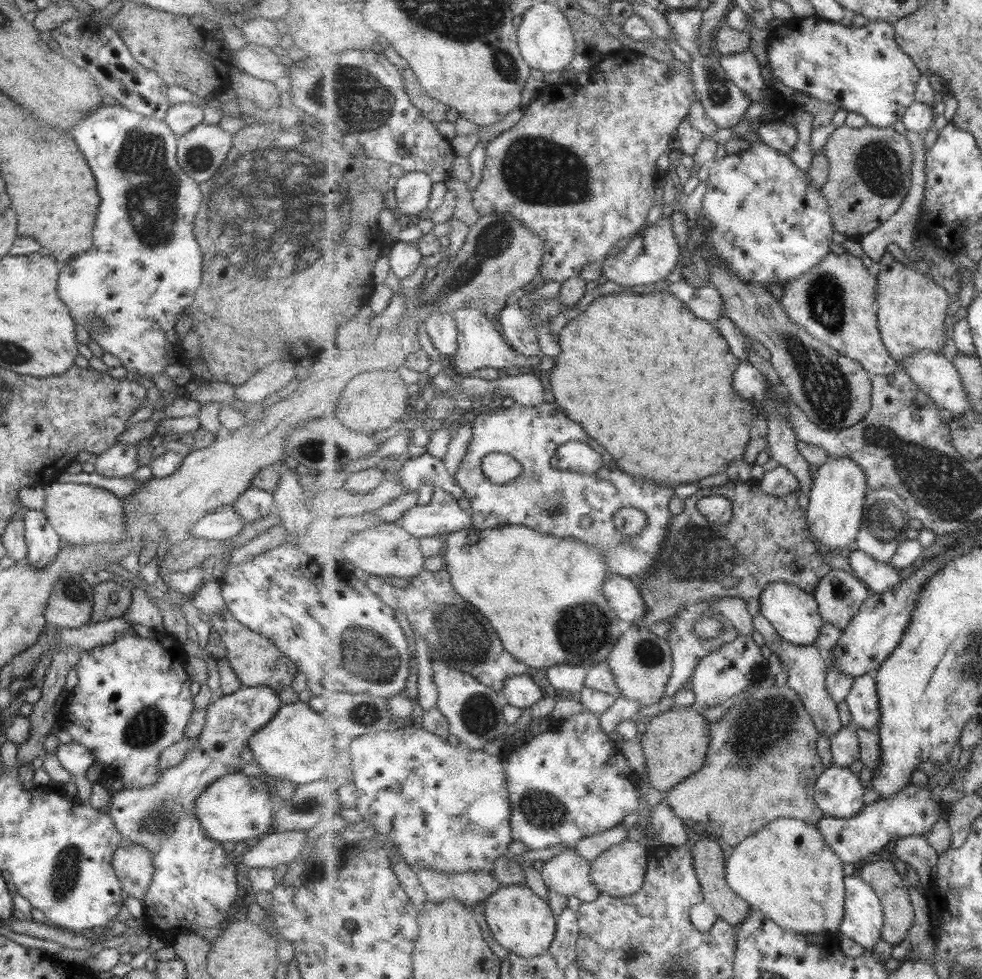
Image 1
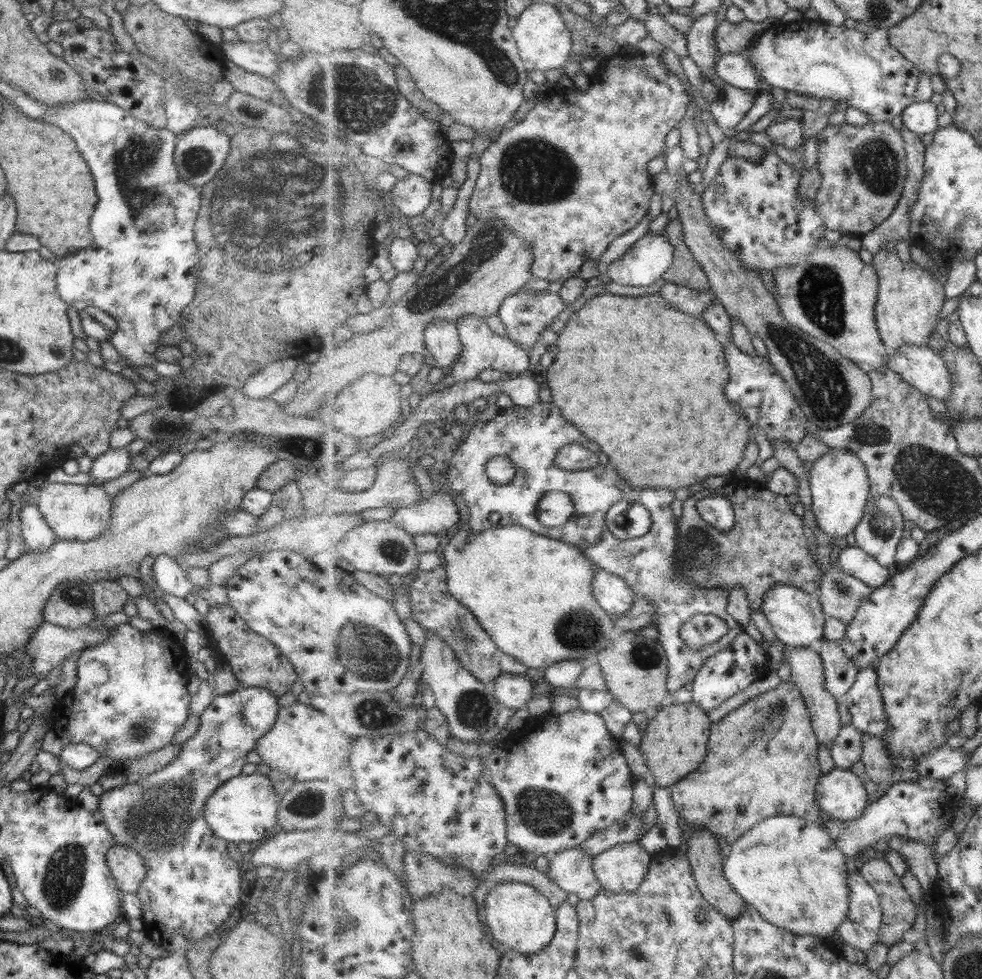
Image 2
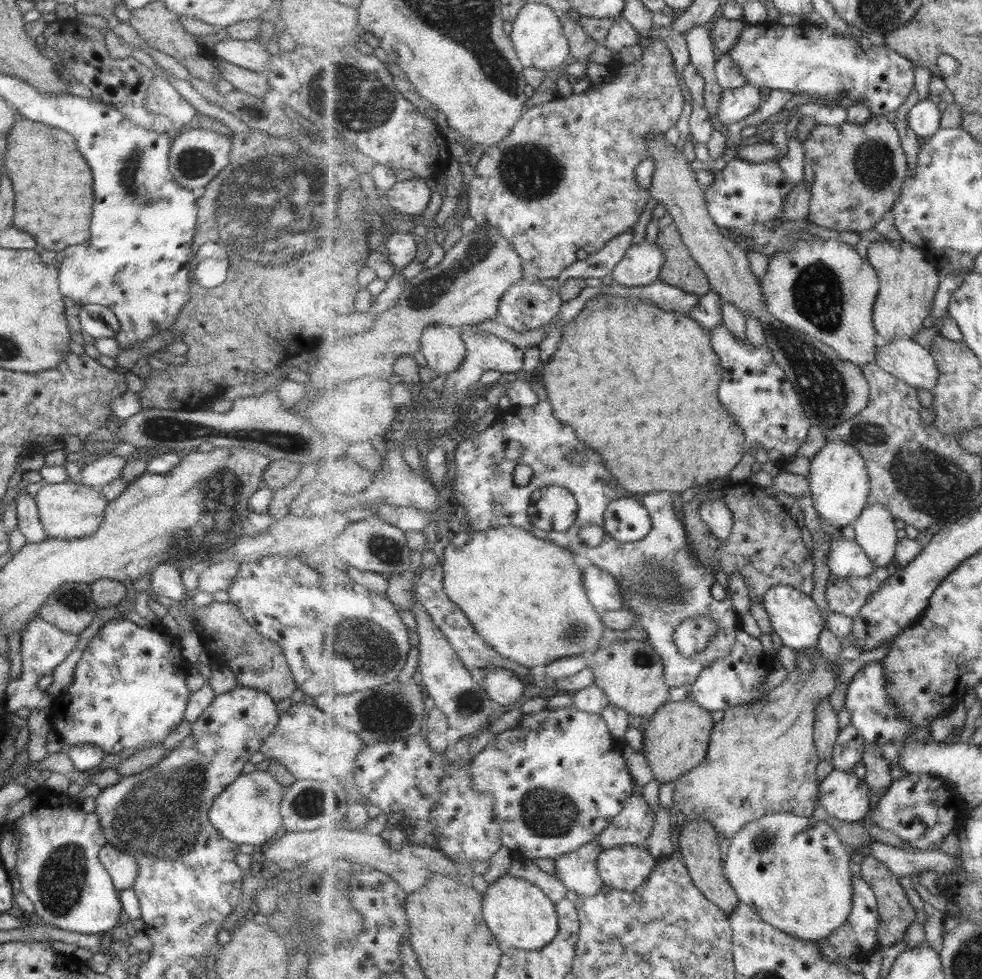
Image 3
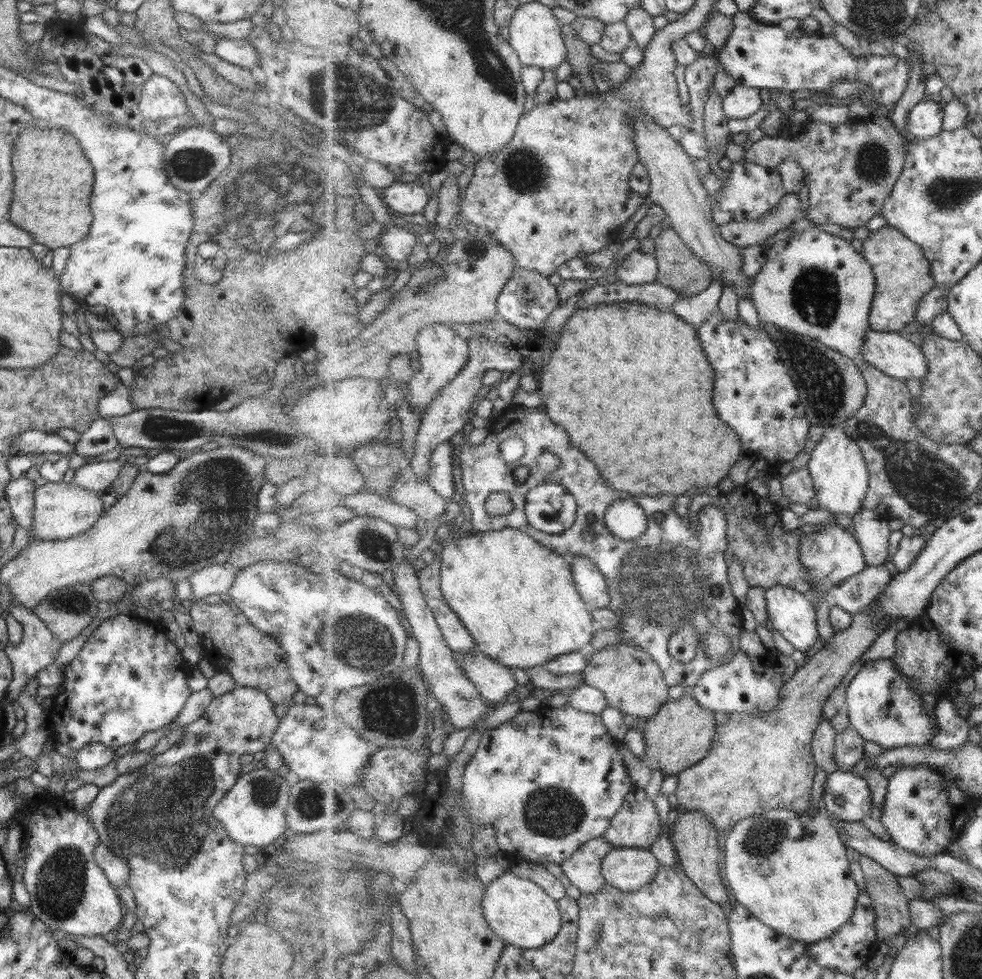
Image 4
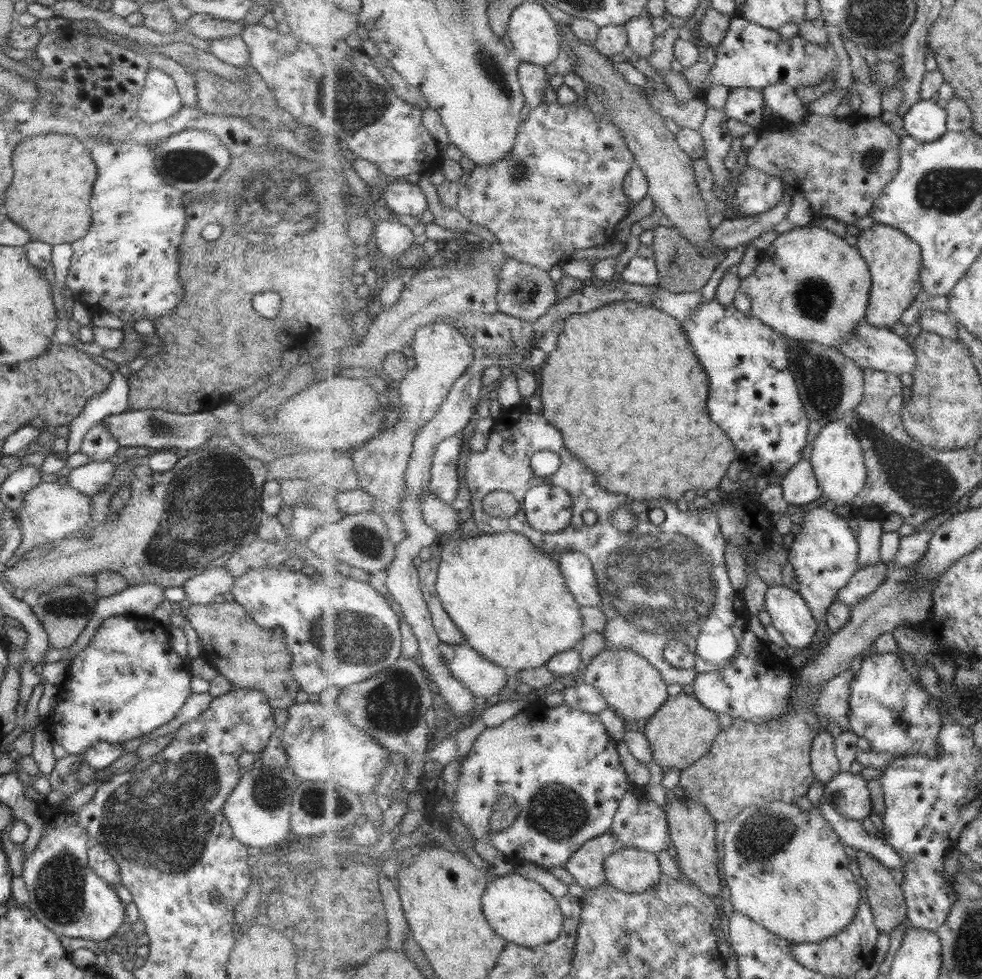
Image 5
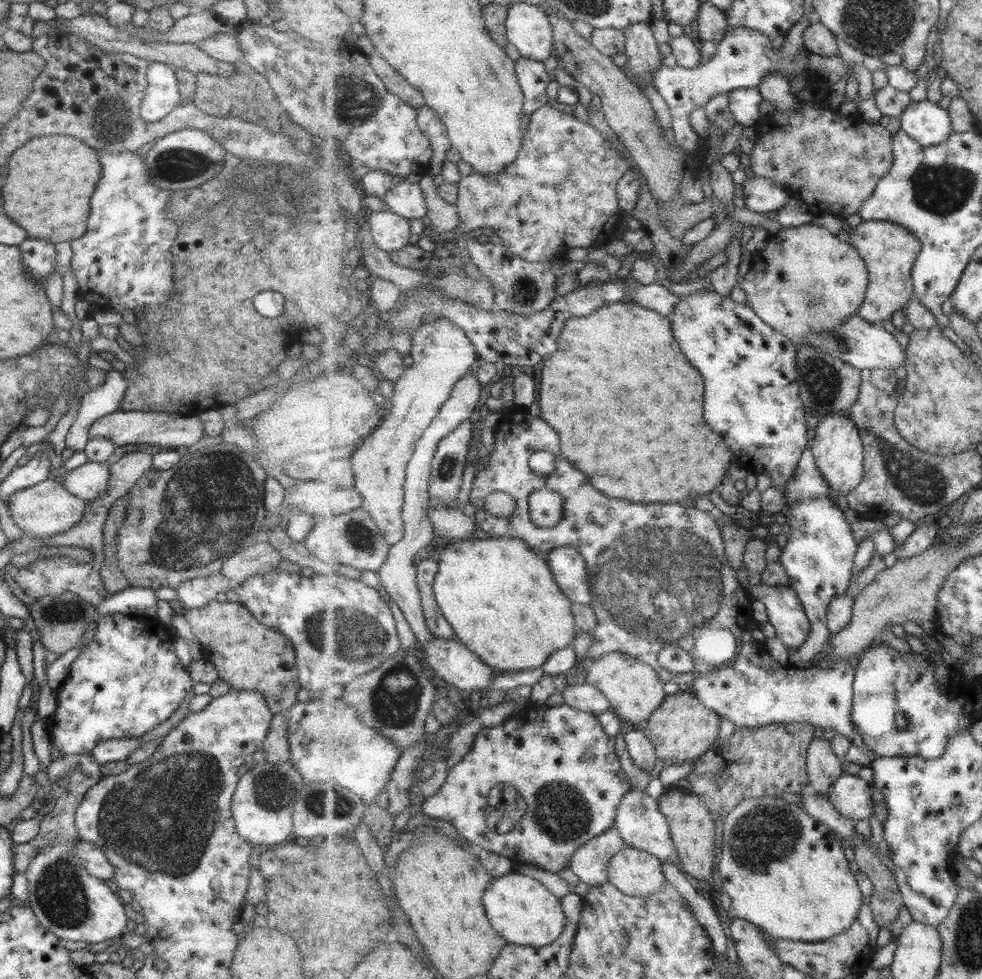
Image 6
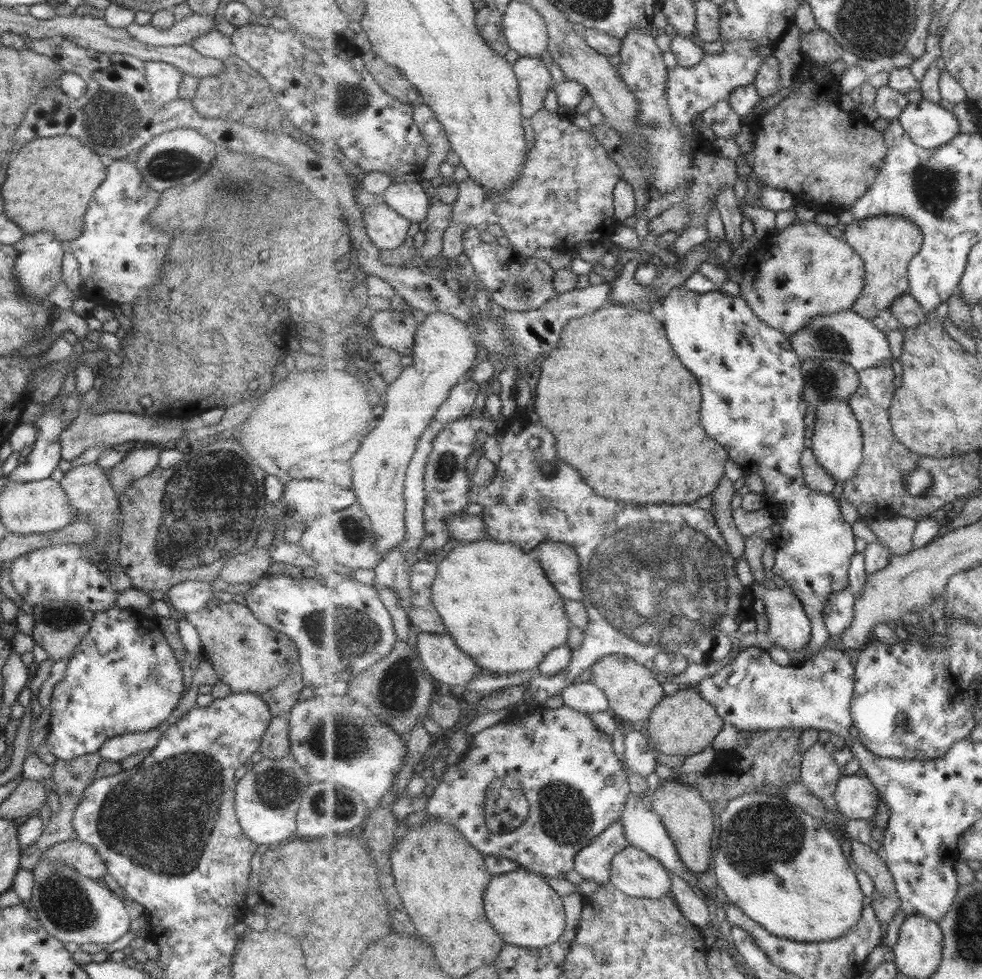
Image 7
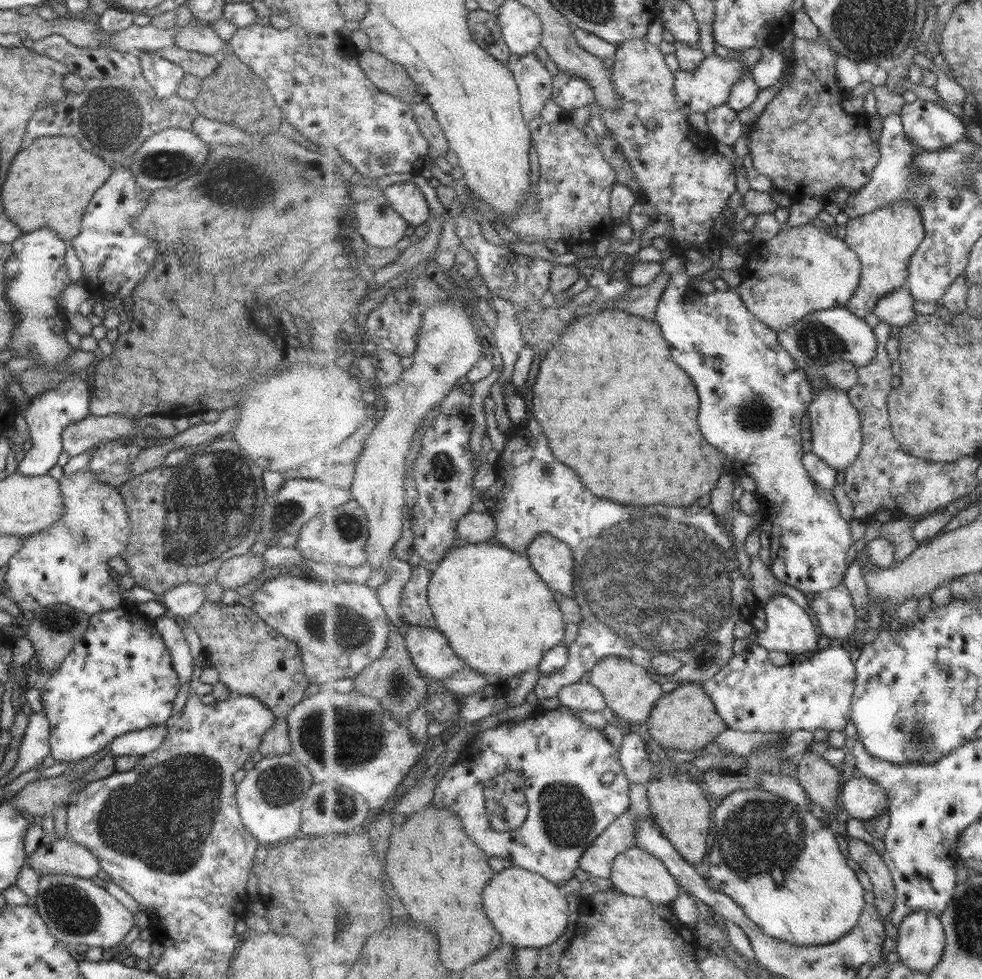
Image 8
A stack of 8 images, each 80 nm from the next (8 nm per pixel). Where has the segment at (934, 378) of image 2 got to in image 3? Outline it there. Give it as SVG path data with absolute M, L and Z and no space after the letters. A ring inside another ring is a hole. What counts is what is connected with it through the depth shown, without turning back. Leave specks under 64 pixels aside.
M901 338L891 344L882 342L876 363L914 387L932 392L937 388L941 371L934 353L913 340Z

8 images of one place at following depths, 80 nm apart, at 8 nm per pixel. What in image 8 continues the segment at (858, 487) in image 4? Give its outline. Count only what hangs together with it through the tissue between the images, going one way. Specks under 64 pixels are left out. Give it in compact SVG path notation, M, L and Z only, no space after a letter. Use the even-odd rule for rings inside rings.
M829 387L820 392L809 409L811 420L812 451L827 461L836 471L848 469L863 448L863 434L861 434L861 418L858 409L849 400L846 390L839 387Z

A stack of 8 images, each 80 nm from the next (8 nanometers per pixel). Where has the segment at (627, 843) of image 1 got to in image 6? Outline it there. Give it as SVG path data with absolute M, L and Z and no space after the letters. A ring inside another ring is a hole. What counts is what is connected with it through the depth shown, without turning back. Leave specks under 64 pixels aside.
M624 846L610 860L609 882L628 896L649 897L667 883L662 860L643 849Z

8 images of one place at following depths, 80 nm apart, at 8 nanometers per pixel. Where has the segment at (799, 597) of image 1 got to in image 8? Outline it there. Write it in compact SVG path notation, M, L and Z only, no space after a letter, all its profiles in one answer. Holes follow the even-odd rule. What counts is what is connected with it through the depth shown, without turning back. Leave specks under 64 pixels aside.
M774 593L766 603L764 610L766 614L766 629L764 631L753 631L747 638L735 640L732 648L734 653L741 654L748 647L748 644L753 641L763 645L768 651L778 650L779 652L797 654L817 650L817 648L824 645L822 635L817 634L813 618L795 600L791 600L786 595Z

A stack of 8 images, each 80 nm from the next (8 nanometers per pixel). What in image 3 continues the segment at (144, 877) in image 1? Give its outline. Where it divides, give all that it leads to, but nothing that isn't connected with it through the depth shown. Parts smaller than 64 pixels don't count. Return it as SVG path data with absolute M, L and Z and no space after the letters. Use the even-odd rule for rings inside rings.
M105 843L103 848L98 850L97 856L118 892L132 888L137 874L137 865L130 854L123 854L109 843Z

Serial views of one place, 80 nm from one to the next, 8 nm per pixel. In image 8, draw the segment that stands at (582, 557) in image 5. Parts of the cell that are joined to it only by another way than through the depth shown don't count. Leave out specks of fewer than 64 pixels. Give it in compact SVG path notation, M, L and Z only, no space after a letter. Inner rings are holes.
M542 532L534 538L525 556L531 558L531 565L553 591L574 598L577 573L574 553L569 544Z

